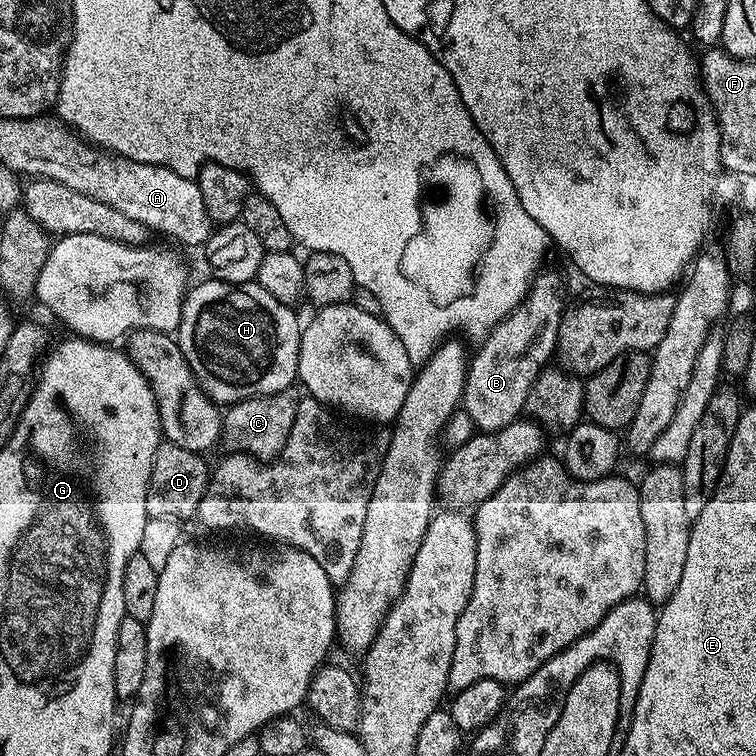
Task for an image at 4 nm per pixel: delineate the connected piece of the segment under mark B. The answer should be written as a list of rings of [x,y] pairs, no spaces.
[[[544,270],[533,276],[523,302],[483,337],[484,345],[474,352],[468,366],[462,401],[463,411],[470,414],[480,432],[497,432],[521,419],[530,386],[551,361],[552,351],[557,351],[556,339],[565,311],[564,284],[559,274]]]

